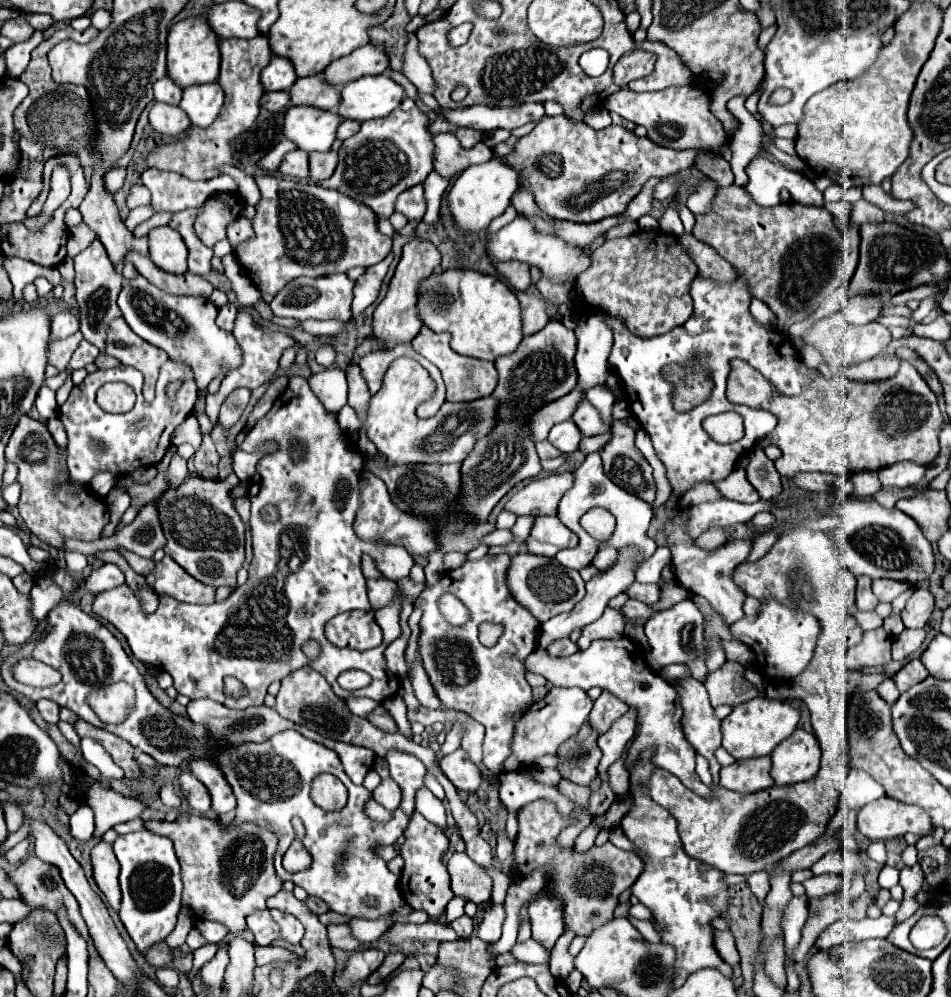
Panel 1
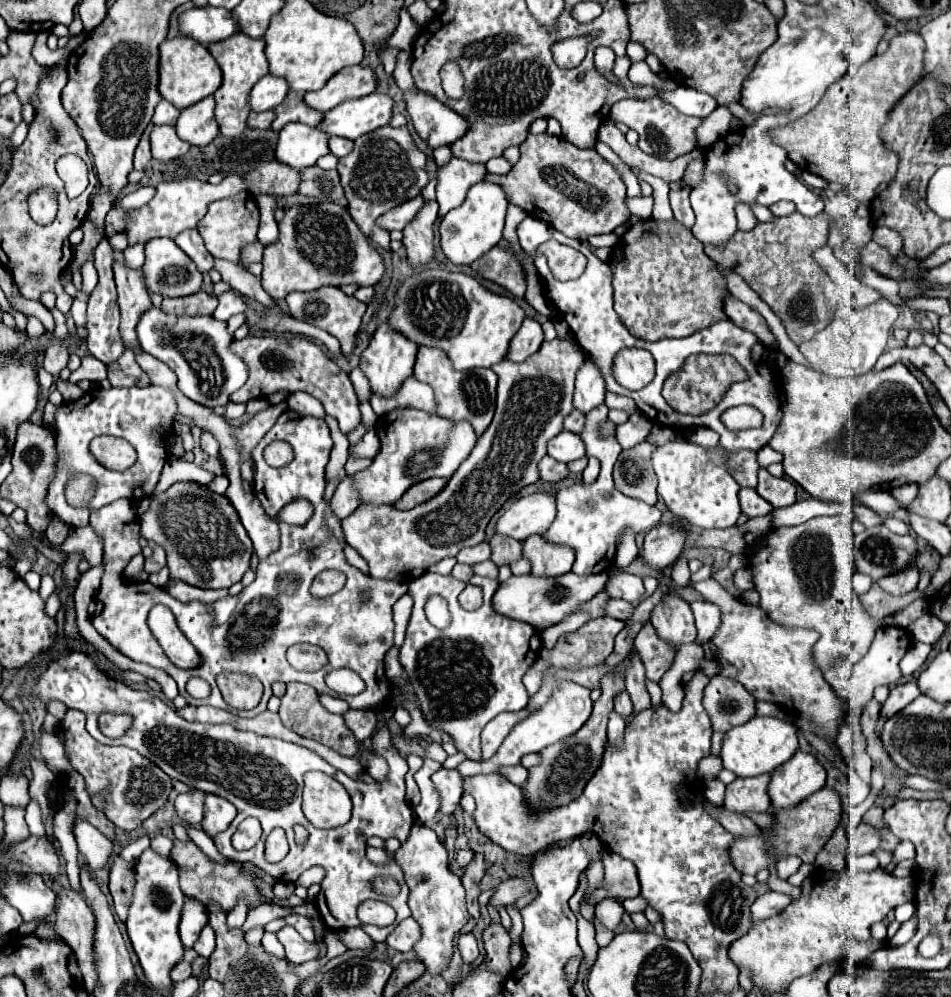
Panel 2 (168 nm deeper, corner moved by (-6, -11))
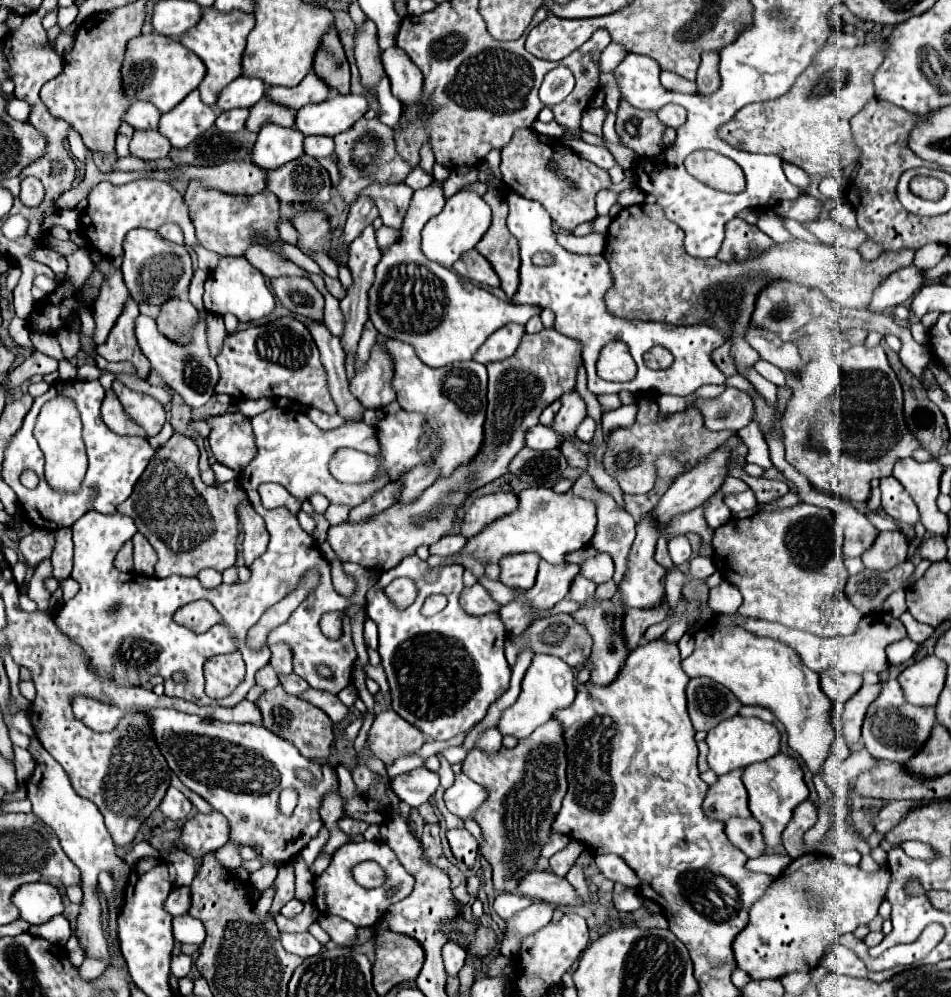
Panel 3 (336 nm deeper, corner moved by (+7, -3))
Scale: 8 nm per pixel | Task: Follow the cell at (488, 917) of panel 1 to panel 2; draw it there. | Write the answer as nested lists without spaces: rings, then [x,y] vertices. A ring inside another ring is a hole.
[[[511,945],[509,947],[509,961],[511,961],[513,969],[519,967],[519,965],[523,965],[525,959],[527,959],[527,955],[525,955],[525,949],[521,945]]]

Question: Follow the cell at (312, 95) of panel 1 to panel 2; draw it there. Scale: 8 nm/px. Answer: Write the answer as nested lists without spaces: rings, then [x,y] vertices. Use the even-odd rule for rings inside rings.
[[[289,91],[289,95],[285,97],[285,103],[281,103],[281,107],[277,107],[275,113],[277,113],[277,117],[271,125],[273,131],[281,131],[291,121],[299,121],[309,127],[321,127],[323,117],[325,117],[325,113],[309,107],[303,101],[303,95],[295,93],[295,91]]]

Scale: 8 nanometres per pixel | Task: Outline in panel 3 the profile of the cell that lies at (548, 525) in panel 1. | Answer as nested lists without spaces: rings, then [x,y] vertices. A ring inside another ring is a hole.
[[[510,555],[508,559],[500,561],[500,581],[506,587],[514,589],[530,589],[534,587],[536,573],[538,573],[540,555]]]

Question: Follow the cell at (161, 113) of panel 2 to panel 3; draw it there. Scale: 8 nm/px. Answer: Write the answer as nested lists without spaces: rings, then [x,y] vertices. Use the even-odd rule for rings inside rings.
[[[134,101],[126,115],[124,121],[134,129],[134,131],[146,131],[146,129],[156,129],[158,127],[158,119],[160,119],[160,111],[152,105],[152,103],[144,103],[144,101]]]

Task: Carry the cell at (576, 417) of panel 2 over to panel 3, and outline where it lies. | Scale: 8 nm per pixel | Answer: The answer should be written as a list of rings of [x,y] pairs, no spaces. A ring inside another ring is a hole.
[[[560,399],[554,401],[552,405],[548,405],[548,407],[542,411],[542,415],[540,415],[540,423],[542,423],[542,425],[550,425],[552,419],[554,419],[554,415],[558,413],[560,407],[562,407],[562,401],[560,401]]]

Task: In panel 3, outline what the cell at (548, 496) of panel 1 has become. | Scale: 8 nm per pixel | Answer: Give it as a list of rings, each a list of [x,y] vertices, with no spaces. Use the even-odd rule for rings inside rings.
[[[500,491],[500,493],[478,497],[466,511],[460,533],[464,537],[472,537],[476,535],[476,531],[482,531],[488,523],[492,523],[492,519],[512,511],[512,507],[516,507],[516,493],[512,491]]]

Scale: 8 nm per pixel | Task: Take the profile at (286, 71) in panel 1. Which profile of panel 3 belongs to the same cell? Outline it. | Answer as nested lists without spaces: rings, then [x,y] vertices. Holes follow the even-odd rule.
[[[238,77],[220,91],[216,107],[220,111],[230,111],[230,109],[236,109],[236,107],[248,109],[248,107],[252,107],[254,103],[260,101],[264,91],[266,91],[264,81],[254,79],[254,77]]]

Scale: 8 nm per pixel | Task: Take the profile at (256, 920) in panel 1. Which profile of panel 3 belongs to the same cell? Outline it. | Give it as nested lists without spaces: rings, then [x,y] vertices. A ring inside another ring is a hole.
[[[290,933],[290,935],[282,935],[282,945],[288,953],[294,953],[302,959],[318,955],[322,945],[310,935],[310,933]]]

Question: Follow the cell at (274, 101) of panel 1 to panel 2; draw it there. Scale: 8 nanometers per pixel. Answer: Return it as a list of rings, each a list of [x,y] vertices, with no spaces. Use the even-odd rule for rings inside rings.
[[[251,111],[247,123],[253,129],[269,129],[271,123],[273,123],[273,119],[275,119],[275,111],[261,111],[261,113]]]

